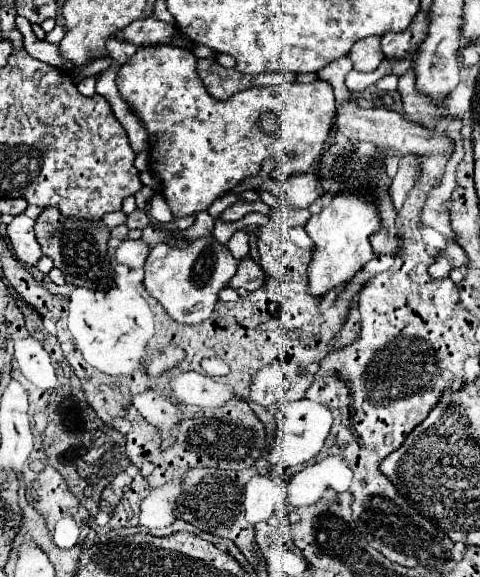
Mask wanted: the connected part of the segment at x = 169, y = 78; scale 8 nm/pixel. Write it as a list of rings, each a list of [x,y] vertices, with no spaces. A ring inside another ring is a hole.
[[[145,45],[119,69],[117,89],[121,99],[133,109],[137,119],[143,123],[149,135],[149,171],[159,179],[161,193],[173,213],[173,219],[183,215],[193,215],[207,211],[209,205],[237,187],[241,181],[261,173],[265,159],[275,159],[277,167],[271,171],[273,179],[289,179],[295,173],[309,171],[319,153],[323,151],[323,141],[335,119],[335,97],[333,87],[327,81],[313,83],[281,83],[275,87],[253,87],[235,93],[227,101],[219,101],[209,95],[197,75],[197,57],[183,47],[173,45]],[[275,111],[279,115],[279,131],[265,133],[259,127],[261,113]]]

